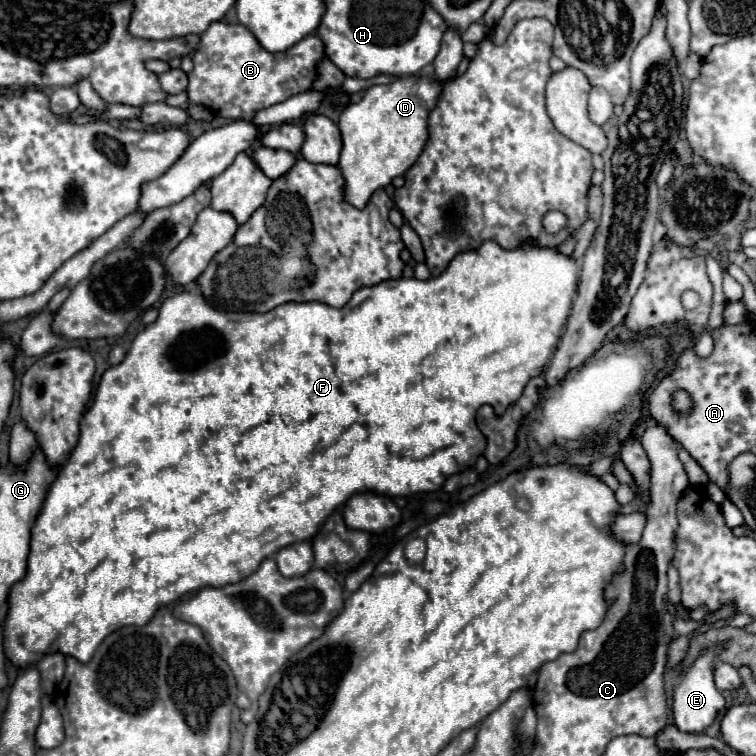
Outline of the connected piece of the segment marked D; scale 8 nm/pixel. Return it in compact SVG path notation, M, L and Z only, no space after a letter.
M430 74L398 78L396 82L390 82L390 84L370 86L360 102L348 104L342 110L338 120L340 132L342 132L342 154L340 154L338 168L344 176L344 200L348 204L362 210L376 190L386 188L396 176L402 176L418 160L428 138L428 126L426 126L428 112L434 108L440 96L440 88L442 88L442 82Z

